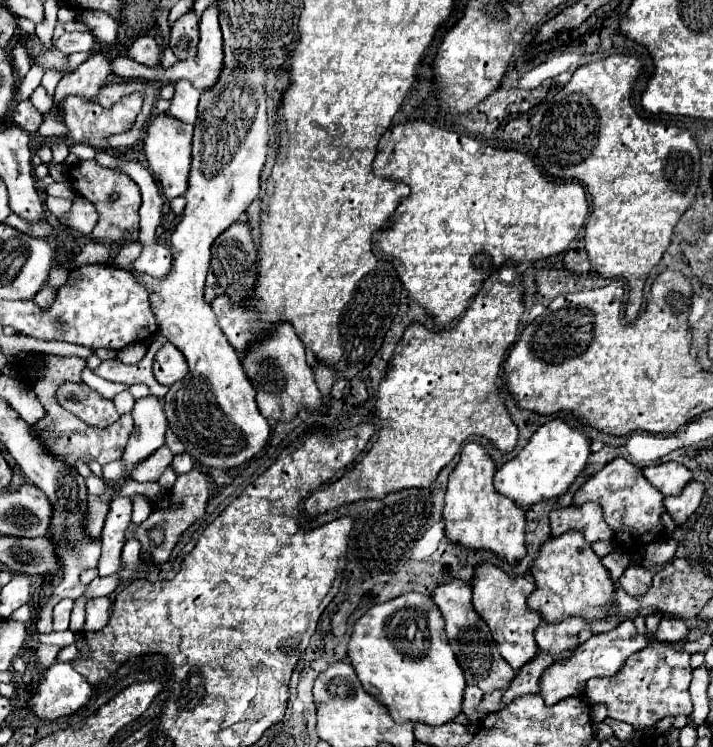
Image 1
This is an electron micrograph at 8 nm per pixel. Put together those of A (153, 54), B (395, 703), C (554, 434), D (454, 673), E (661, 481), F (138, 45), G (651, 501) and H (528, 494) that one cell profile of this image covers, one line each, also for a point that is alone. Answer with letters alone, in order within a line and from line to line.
A F
B D
C H
E
G

